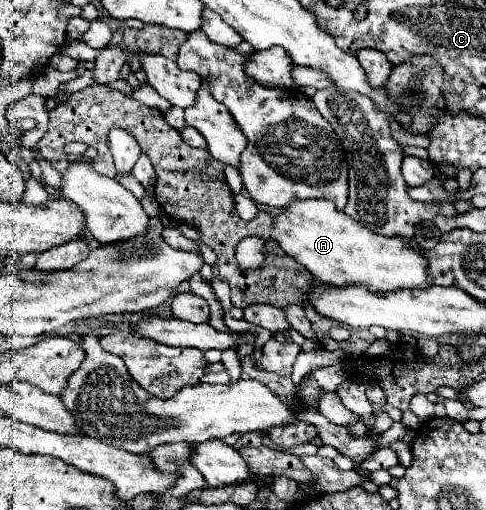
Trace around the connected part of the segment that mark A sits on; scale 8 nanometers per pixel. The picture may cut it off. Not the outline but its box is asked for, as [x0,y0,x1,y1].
[272,201,432,293]

